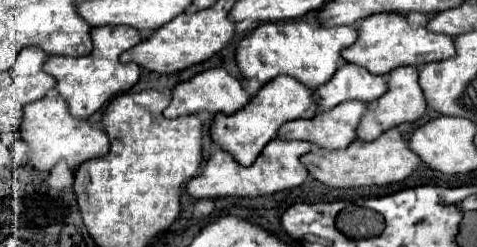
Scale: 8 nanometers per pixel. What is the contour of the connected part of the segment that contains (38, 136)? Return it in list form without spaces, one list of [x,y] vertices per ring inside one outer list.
[[[59,94],[45,96],[41,100],[27,104],[23,110],[23,124],[19,134],[29,144],[31,148],[29,162],[37,170],[51,170],[57,162],[67,162],[71,168],[77,168],[79,164],[109,152],[107,132],[99,126],[93,126],[85,118],[71,116],[67,102]]]

